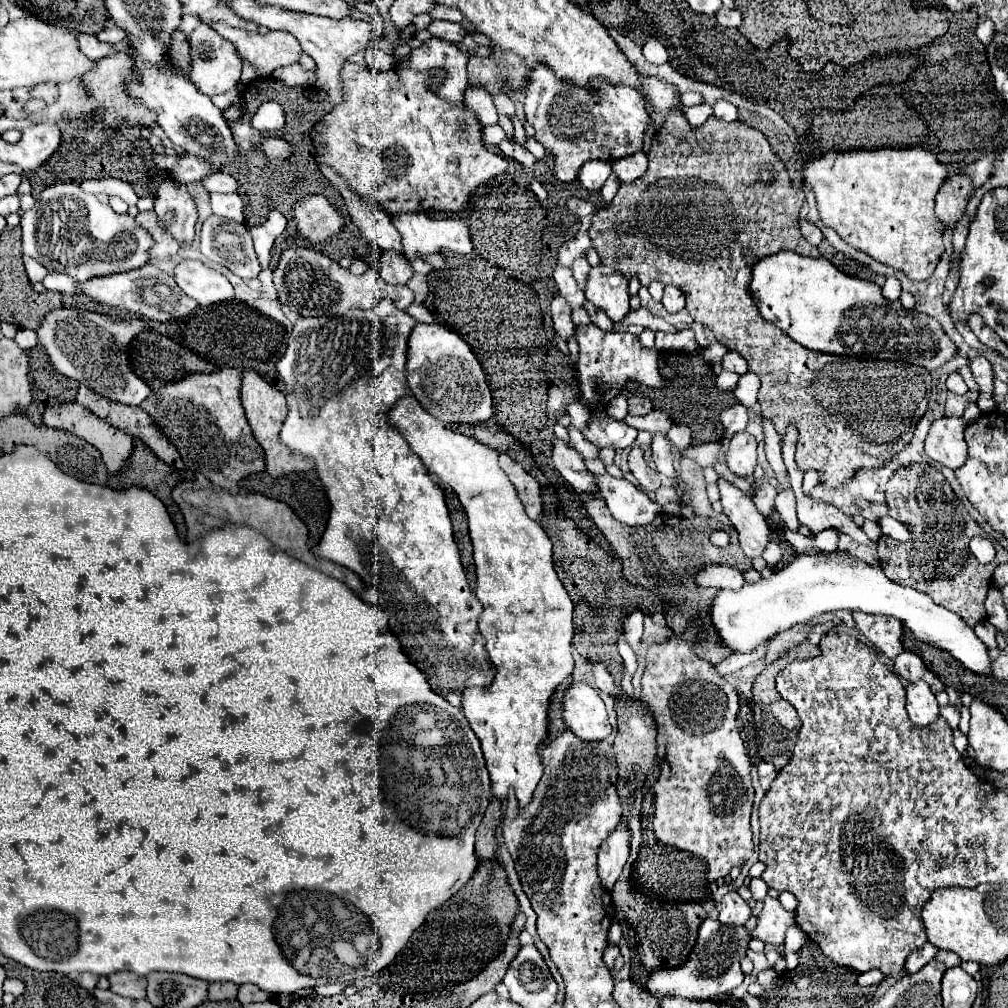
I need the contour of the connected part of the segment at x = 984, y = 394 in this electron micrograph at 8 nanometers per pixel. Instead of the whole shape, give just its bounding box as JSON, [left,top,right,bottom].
[971,357,995,411]

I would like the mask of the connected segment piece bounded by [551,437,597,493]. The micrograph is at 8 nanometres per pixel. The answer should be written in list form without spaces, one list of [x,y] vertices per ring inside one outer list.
[[[559,437],[553,439],[553,451],[551,451],[551,459],[555,469],[561,473],[561,477],[565,481],[569,481],[577,493],[585,493],[585,491],[597,491],[595,487],[595,479],[593,473],[589,473],[585,469],[583,457],[575,451],[575,447],[567,441],[561,441]]]

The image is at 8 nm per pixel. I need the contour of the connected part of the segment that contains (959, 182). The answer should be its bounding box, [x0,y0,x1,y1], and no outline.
[937,169,971,229]

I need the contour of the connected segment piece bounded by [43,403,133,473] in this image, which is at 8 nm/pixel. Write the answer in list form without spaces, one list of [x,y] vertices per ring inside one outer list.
[[[63,403],[63,405],[47,407],[47,409],[43,411],[43,423],[49,425],[49,427],[55,427],[55,429],[65,429],[65,431],[69,431],[69,433],[85,439],[87,443],[95,445],[95,447],[101,451],[103,463],[105,463],[105,467],[107,467],[111,473],[115,473],[115,471],[127,461],[127,457],[129,457],[131,451],[133,451],[133,439],[131,439],[131,435],[127,435],[127,433],[123,433],[121,429],[109,425],[107,421],[99,419],[99,417],[93,415],[89,409],[85,409],[85,407],[77,405],[77,403]]]

